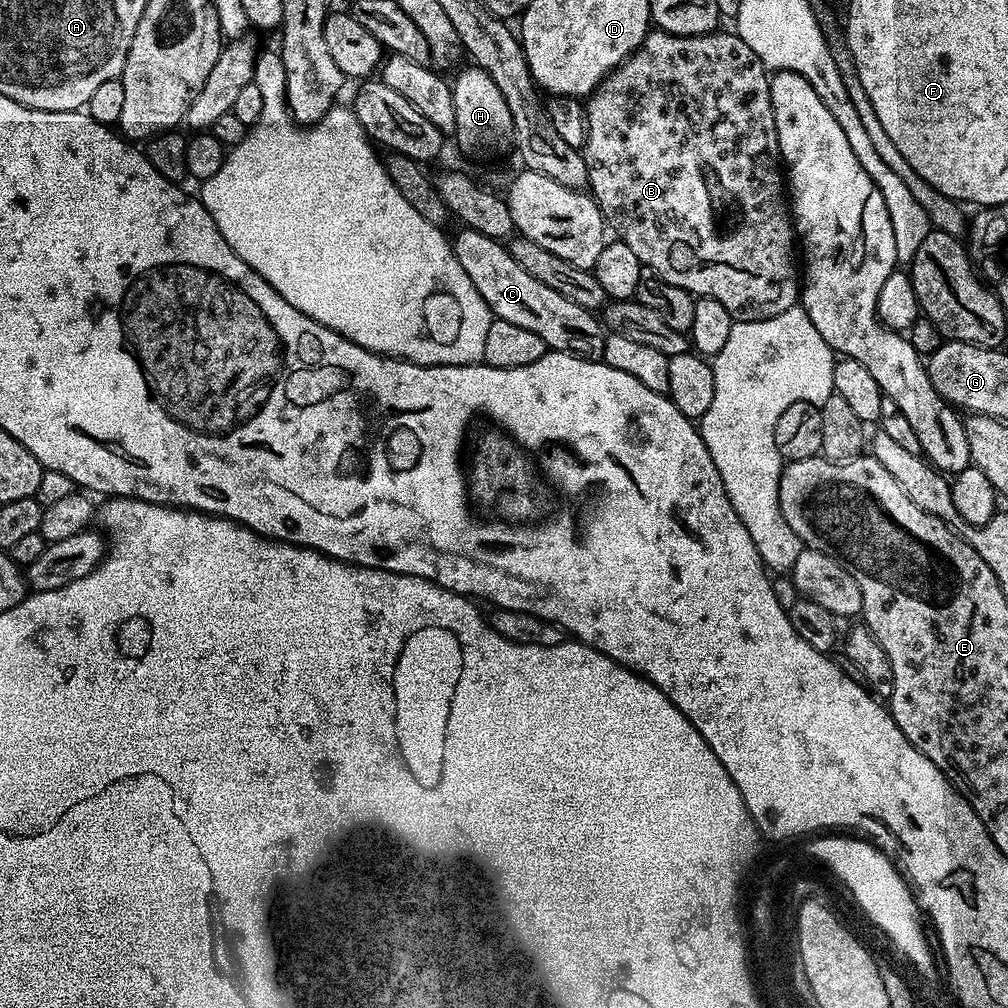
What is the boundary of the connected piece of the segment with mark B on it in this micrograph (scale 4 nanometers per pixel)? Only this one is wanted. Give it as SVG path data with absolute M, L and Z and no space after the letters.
M659 30L649 31L639 48L627 56L586 100L587 132L582 155L588 171L587 187L594 197L600 213L609 225L616 227L615 235L638 254L641 265L660 276L666 282L691 292L693 297L712 296L729 314L741 320L774 318L782 310L790 310L798 304L798 264L792 261L794 248L794 224L790 219L790 204L786 199L786 176L782 171L782 157L774 114L770 102L770 76L764 63L742 42L739 36L713 30L702 36L675 36Z

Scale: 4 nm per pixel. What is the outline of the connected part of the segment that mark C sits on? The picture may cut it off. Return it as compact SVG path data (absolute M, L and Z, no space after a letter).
M467 226L461 229L456 240L454 236L451 241L452 250L458 262L462 262L466 278L474 282L474 290L482 294L495 319L514 322L516 326L534 330L534 334L538 334L538 338L542 338L542 342L546 342L551 351L571 352L573 356L581 358L603 357L606 332L601 321L591 311L576 305L570 298L528 274L501 241Z

